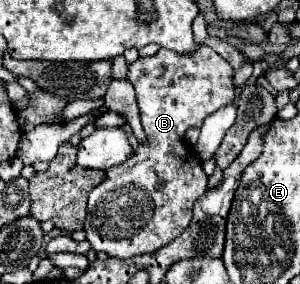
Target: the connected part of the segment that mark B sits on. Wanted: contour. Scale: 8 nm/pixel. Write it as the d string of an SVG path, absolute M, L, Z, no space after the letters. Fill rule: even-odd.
M200 47L200 51L196 51L196 55L190 57L176 55L168 49L160 49L156 55L140 57L138 61L128 65L128 79L132 81L138 95L146 141L138 143L138 149L134 149L124 163L106 169L106 179L88 195L84 231L94 251L104 251L106 255L118 259L152 253L170 243L188 227L192 219L192 205L198 197L204 195L208 177L202 171L202 163L198 161L198 157L186 149L184 135L186 129L200 127L204 117L234 101L232 75L232 65L208 47Z

